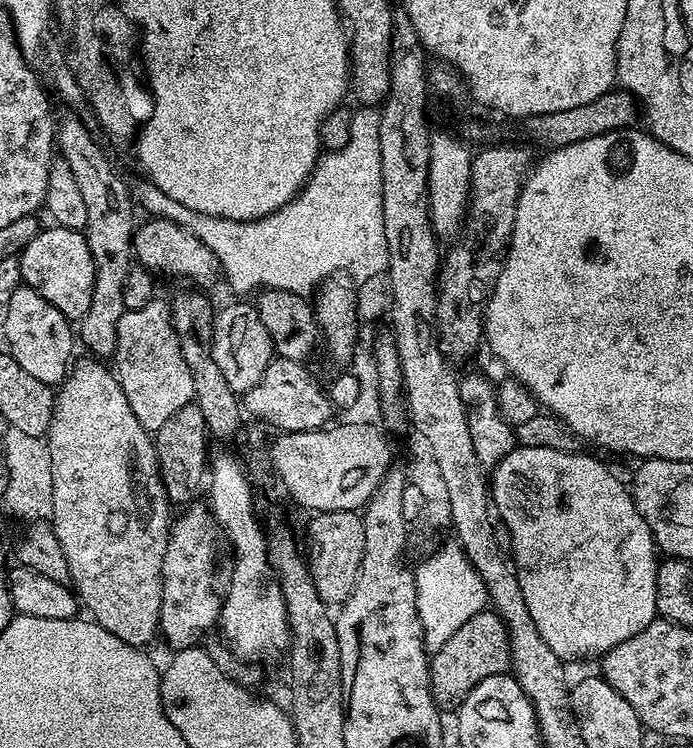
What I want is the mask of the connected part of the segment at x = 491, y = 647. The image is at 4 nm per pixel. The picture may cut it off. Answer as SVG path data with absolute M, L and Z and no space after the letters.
M495 610L479 612L474 614L474 618L470 618L470 622L465 622L459 630L454 630L454 634L450 634L446 642L442 642L438 651L431 653L428 677L432 683L432 697L436 699L441 709L459 709L466 694L474 690L478 682L491 676L505 675L511 666L512 655L508 631L502 618Z

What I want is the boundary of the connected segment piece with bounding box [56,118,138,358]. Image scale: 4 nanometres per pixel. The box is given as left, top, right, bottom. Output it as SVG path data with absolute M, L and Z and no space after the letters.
M66 118L57 123L58 154L70 166L78 182L78 190L86 205L84 241L94 258L94 290L90 298L90 310L78 321L78 340L89 348L96 358L112 358L118 342L118 322L124 313L122 290L126 286L126 274L134 266L134 237L138 227L134 196L128 193L122 177L104 153L105 145L94 140L87 128L76 118Z

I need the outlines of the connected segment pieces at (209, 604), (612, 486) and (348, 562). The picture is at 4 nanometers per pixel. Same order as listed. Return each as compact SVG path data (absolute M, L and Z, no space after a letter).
M193 502L181 512L184 513L180 517L177 515L171 521L166 558L162 558L162 606L160 607L159 631L168 639L172 650L193 647L199 641L196 639L199 638L204 624L215 625L219 621L222 599L218 584L216 588L216 551L220 548L220 540L222 544L222 533L212 517L212 509L207 503Z
M517 446L517 447L515 447L515 448L513 448L513 450L512 450L512 452L511 452L511 453L510 453L510 454L506 454L506 458L502 458L502 462L498 462L498 463L497 463L497 464L496 464L496 466L495 466L495 468L493 468L493 469L491 469L491 472L490 472L490 503L491 503L491 505L492 505L492 507L493 507L493 509L494 509L494 512L495 512L495 515L496 515L496 516L497 516L497 517L498 517L498 520L499 520L499 523L500 523L500 524L501 524L501 525L502 525L502 528L503 528L503 524L502 524L502 523L504 523L504 528L505 528L505 530L506 530L506 531L508 531L508 536L509 536L509 538L510 538L510 539L512 539L512 548L511 548L511 544L510 544L510 555L511 555L511 557L512 557L512 559L513 559L513 560L515 560L515 562L516 562L516 577L517 577L517 578L518 578L518 586L522 586L522 598L526 598L526 610L530 610L530 618L534 618L534 626L538 626L538 634L542 634L542 638L543 638L543 639L544 639L544 641L545 641L545 642L546 642L546 646L550 646L550 650L554 650L554 654L558 654L558 658L559 658L559 659L560 659L560 660L562 660L562 661L565 661L565 662L571 662L571 660L580 660L580 659L582 659L582 658L583 658L583 656L596 656L596 657L595 657L595 658L600 658L600 657L603 657L603 655L604 655L604 653L605 653L605 652L609 652L609 650L611 650L611 649L612 649L612 648L613 648L613 647L614 647L614 646L618 646L618 645L619 645L619 644L621 644L621 643L622 643L622 642L626 642L626 638L634 638L634 634L638 634L638 633L639 633L639 632L641 632L641 631L642 631L642 630L646 630L646 626L650 626L650 625L651 625L651 624L652 624L652 622L653 622L653 620L655 620L655 619L657 619L657 616L658 616L658 613L657 613L657 611L656 611L656 566L657 566L657 563L658 563L658 549L657 549L657 547L656 547L656 539L655 539L655 538L654 538L654 537L652 537L652 531L651 531L651 530L650 530L650 526L649 526L649 525L648 525L648 523L646 523L646 522L645 522L645 521L644 521L644 519L643 519L643 518L642 518L642 514L641 514L641 513L640 513L640 511L638 511L638 509L636 509L636 503L634 503L634 502L633 502L633 501L632 501L632 494L631 494L631 491L629 491L629 489L628 489L628 488L627 488L627 487L626 487L626 484L625 484L625 481L624 481L624 484L623 484L623 482L622 482L622 481L620 481L620 480L619 480L619 478L618 478L618 477L616 477L616 476L615 476L615 474L614 474L614 473L612 473L612 472L611 472L611 470L610 470L610 469L608 469L608 468L607 468L607 466L606 466L606 465L604 465L604 464L603 464L603 462L602 462L602 461L600 461L600 460L595 460L595 458L594 458L594 457L592 457L592 456L583 456L583 454L582 454L582 452L583 452L583 451L580 451L580 450L577 450L577 451L575 451L575 452L563 452L563 451L562 451L562 450L546 450L546 449L545 449L545 448L522 448L522 447L519 447L519 446Z
M359 511L354 512L318 512L311 517L308 524L308 548L306 544L306 559L308 569L312 575L312 581L316 592L329 606L339 606L350 598L350 594L356 585L356 579L362 566L362 554L366 546L366 530L364 529L364 517Z

